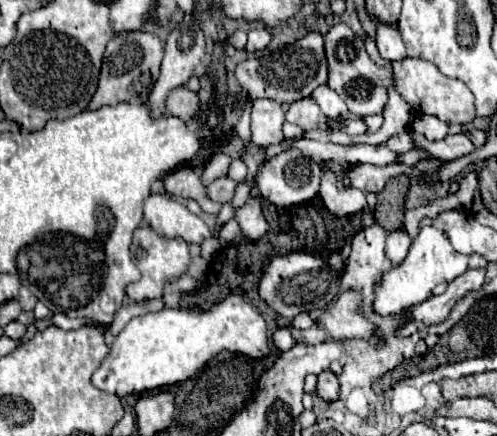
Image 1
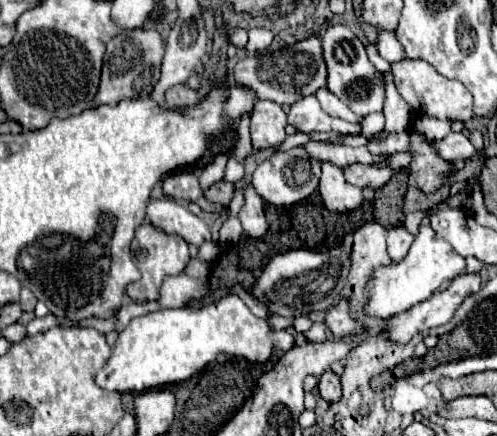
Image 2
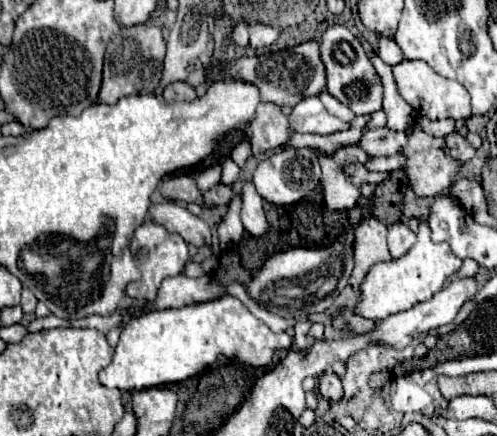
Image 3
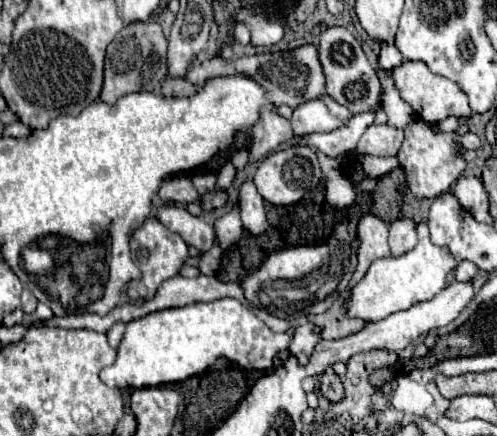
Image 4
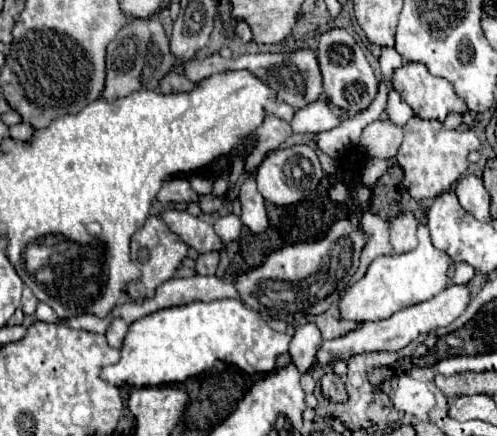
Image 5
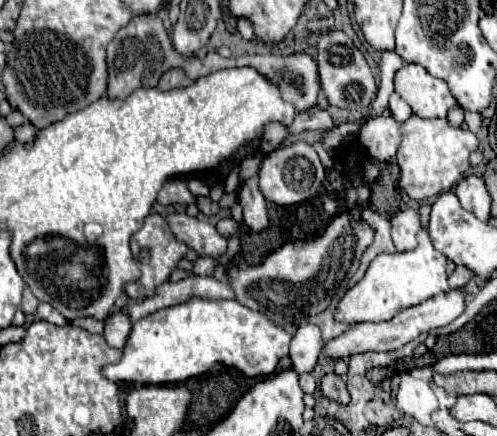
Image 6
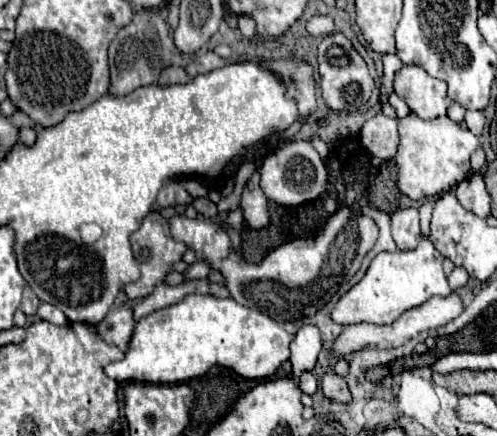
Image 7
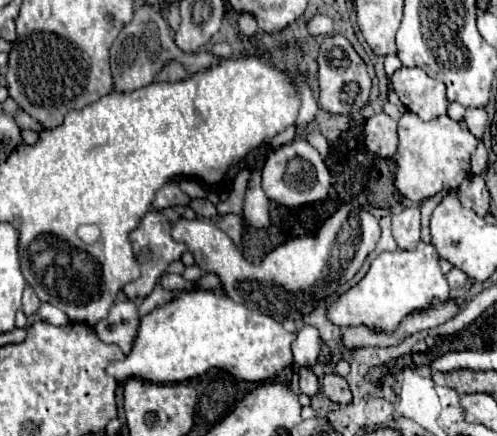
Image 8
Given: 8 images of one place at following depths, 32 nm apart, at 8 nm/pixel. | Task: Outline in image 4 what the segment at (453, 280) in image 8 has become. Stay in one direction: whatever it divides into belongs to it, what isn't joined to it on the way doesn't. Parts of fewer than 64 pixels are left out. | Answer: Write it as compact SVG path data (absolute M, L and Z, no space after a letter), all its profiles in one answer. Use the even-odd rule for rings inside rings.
M462 260L460 266L458 266L456 272L454 272L454 278L466 282L466 280L472 280L472 278L476 276L476 272L478 272L476 264L472 264L472 262L468 262L468 260Z

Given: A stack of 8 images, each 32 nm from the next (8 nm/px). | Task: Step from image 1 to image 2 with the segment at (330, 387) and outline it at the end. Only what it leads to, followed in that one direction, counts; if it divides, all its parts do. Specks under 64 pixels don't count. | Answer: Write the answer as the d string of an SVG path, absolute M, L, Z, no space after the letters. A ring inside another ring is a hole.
M326 370L320 380L318 380L318 392L326 402L336 402L342 396L342 388L340 388L340 378L332 372Z

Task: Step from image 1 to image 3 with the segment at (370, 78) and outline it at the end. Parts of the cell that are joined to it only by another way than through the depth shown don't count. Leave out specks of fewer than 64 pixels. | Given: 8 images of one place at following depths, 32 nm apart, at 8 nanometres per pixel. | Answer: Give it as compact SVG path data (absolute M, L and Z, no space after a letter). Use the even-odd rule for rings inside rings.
M330 26L320 40L320 54L322 62L326 66L328 76L328 92L338 98L342 104L346 104L356 116L360 114L372 114L382 108L382 82L376 74L372 62L368 60L360 40L346 28L346 26Z

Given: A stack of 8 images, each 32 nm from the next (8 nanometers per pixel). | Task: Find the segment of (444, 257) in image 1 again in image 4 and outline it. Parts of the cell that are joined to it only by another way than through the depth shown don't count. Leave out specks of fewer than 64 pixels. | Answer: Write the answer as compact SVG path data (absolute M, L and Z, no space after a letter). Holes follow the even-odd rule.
M418 224L418 244L414 250L398 256L398 258L382 258L376 260L366 276L352 288L352 296L346 304L348 316L362 318L368 322L382 320L394 312L406 310L418 302L434 298L444 286L448 274L458 266L456 258L444 246L436 246L430 242L430 232L426 224Z

